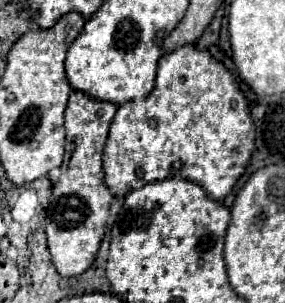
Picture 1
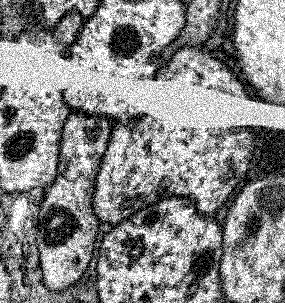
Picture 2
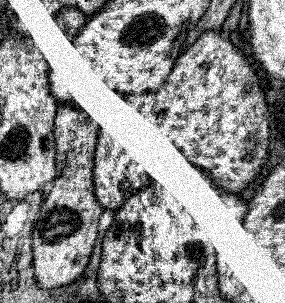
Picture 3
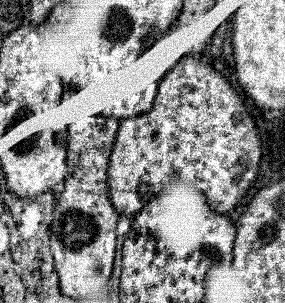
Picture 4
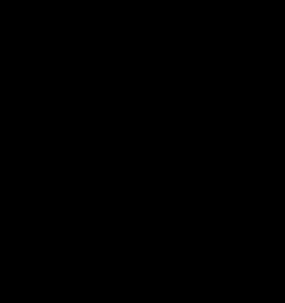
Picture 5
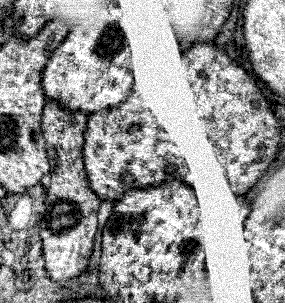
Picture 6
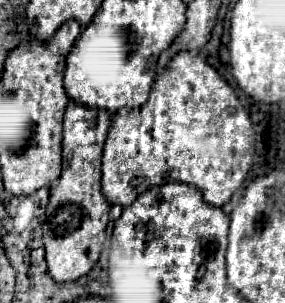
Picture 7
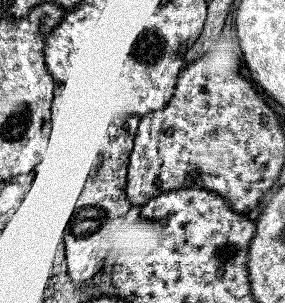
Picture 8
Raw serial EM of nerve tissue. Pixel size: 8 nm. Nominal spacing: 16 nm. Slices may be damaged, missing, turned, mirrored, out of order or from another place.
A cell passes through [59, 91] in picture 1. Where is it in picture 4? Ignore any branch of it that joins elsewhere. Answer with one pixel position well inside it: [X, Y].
[27, 92]

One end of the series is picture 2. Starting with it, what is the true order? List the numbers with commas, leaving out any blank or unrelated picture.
2, 7, 4, 3, 6, 8, 1

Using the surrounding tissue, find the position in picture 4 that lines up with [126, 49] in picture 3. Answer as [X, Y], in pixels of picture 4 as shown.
[105, 41]

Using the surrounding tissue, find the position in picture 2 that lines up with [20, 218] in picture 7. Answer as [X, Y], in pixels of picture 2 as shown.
[15, 215]

